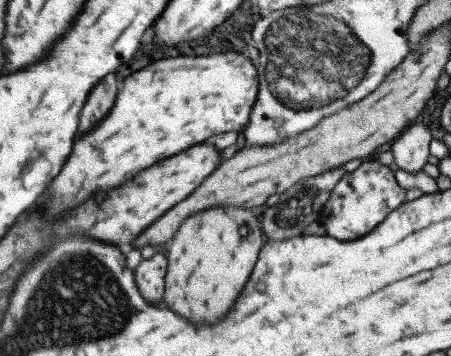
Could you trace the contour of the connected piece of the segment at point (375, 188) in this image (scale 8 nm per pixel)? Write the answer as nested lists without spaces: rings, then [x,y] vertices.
[[[364,161],[351,172],[343,173],[314,221],[323,225],[325,234],[337,240],[355,240],[373,230],[389,212],[404,202],[406,191],[396,184],[394,172],[378,161]]]

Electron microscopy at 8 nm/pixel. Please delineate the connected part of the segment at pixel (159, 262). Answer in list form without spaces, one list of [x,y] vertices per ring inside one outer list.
[[[155,253],[149,259],[141,259],[141,262],[134,268],[137,290],[147,304],[161,303],[165,273],[166,257],[163,253]]]

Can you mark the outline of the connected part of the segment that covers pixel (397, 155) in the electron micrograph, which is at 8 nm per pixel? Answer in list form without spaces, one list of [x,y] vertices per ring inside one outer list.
[[[419,121],[409,124],[390,146],[393,164],[408,173],[421,171],[429,158],[429,129]]]

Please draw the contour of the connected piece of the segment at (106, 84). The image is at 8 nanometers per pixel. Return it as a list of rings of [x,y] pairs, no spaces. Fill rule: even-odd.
[[[115,72],[102,76],[97,84],[93,85],[93,90],[89,90],[85,104],[79,111],[79,130],[77,130],[77,134],[87,132],[87,128],[93,128],[93,124],[97,124],[97,120],[105,118],[105,114],[113,106],[115,92],[117,92]]]

